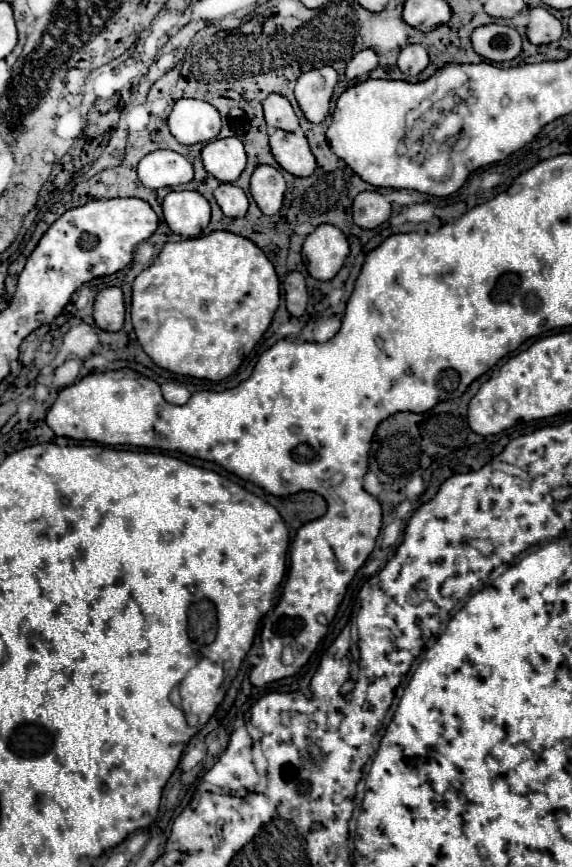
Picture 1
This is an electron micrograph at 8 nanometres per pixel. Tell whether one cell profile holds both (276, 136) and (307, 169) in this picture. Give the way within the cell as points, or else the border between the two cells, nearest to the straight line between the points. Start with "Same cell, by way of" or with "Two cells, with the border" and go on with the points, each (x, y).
Same cell, by way of (299, 166)

